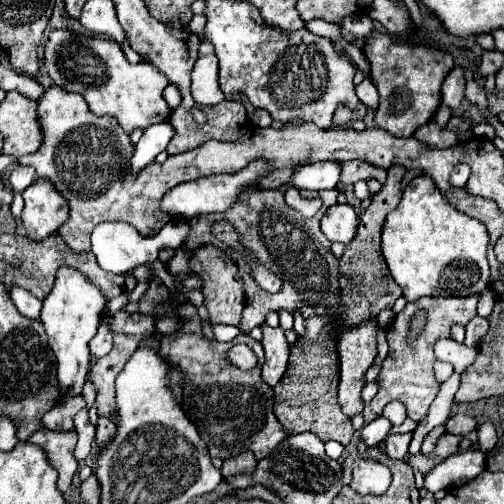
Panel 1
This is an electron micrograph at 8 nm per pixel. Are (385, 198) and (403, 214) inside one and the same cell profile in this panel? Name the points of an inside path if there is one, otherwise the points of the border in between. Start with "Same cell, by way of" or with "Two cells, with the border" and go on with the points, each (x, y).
Two cells, with the border (403, 188), (402, 198), (396, 209), (386, 217), (381, 234), (382, 255), (385, 257), (390, 275), (401, 287), (403, 294)

